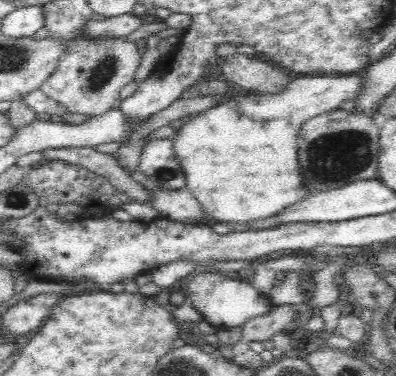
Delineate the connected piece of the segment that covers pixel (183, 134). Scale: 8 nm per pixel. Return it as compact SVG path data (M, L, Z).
M360 73L300 76L292 76L290 82L278 92L240 96L230 102L220 103L206 112L189 115L181 120L180 128L174 130L171 136L172 151L184 171L185 189L214 220L236 223L270 218L309 195L302 186L302 176L298 170L298 132L311 118L354 100L360 90L362 77Z

